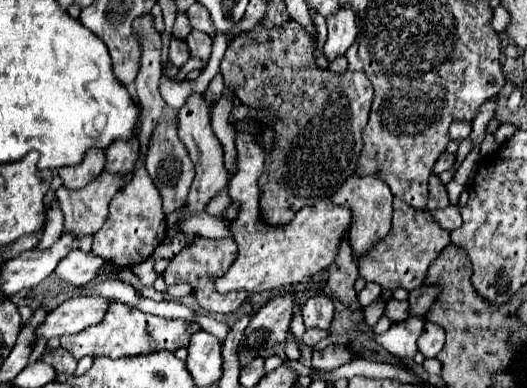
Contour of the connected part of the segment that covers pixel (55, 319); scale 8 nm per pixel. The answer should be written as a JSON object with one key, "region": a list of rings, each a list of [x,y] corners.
{"region":[[[90,295],[90,297],[72,297],[60,307],[46,315],[44,325],[38,331],[38,337],[62,337],[76,335],[90,325],[96,325],[108,313],[112,299]]]}

